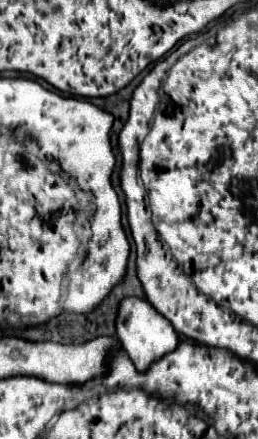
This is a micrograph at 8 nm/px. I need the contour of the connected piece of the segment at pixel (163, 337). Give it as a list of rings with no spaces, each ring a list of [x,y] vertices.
[[[125,298],[121,302],[117,316],[117,336],[123,344],[123,350],[127,352],[127,356],[131,358],[131,362],[139,372],[149,370],[149,366],[155,360],[163,358],[165,354],[173,352],[179,346],[179,338],[171,322],[165,316],[159,316],[159,312],[155,312],[155,308],[141,298]]]

